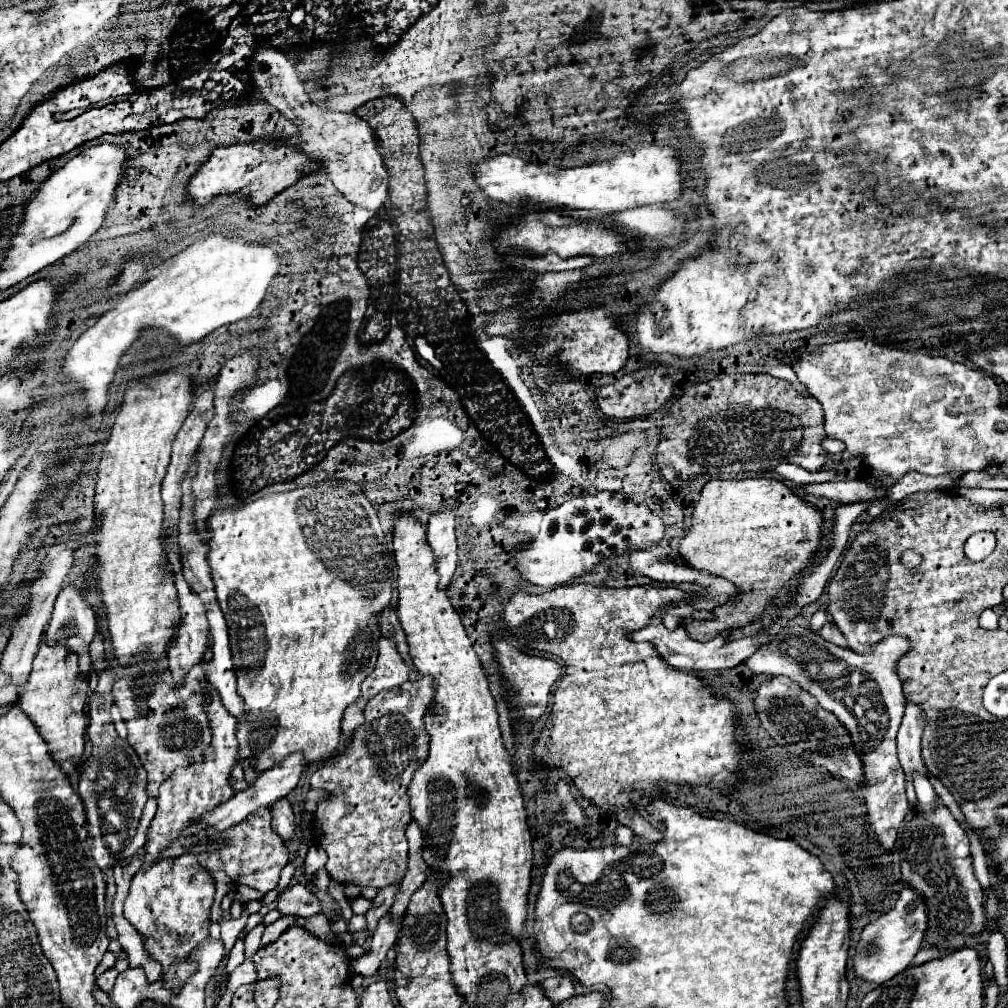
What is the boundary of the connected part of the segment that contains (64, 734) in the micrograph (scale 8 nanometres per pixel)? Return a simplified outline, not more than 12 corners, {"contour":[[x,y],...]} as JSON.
{"contour":[[41,644],[19,708],[55,762],[85,748],[87,680]]}

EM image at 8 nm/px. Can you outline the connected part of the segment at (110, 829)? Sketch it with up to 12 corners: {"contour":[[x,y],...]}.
{"contour":[[117,670],[91,696],[79,778],[101,870],[131,842],[147,774],[107,720]]}

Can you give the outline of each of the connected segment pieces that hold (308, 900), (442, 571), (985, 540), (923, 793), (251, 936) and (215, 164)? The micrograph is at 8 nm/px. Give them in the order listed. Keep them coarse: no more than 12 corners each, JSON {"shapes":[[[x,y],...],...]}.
{"shapes":[[[303,884],[279,894],[277,910],[309,918],[321,912]],[[451,510],[429,518],[427,544],[447,588],[455,564],[455,516]],[[991,532],[973,534],[965,554],[978,562],[995,548]],[[913,772],[919,804],[933,808],[937,798],[927,776]],[[265,924],[248,932],[244,941],[245,958],[251,958],[261,947]],[[281,142],[219,146],[191,176],[185,200],[223,194],[267,204],[319,170]]]}

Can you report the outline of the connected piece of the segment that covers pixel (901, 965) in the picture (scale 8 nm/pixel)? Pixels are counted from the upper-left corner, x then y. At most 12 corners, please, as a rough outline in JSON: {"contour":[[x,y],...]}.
{"contour":[[905,886],[893,910],[863,928],[855,974],[873,984],[913,962],[927,908]]}

